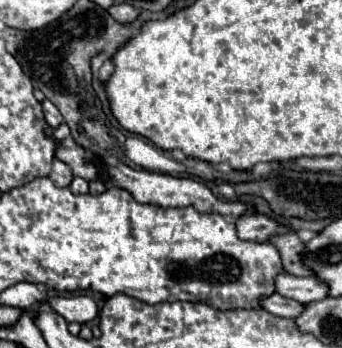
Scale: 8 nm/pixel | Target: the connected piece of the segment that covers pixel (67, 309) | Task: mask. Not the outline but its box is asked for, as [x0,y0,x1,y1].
[50,295,98,323]

